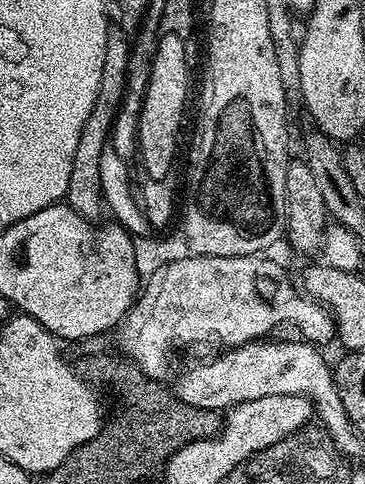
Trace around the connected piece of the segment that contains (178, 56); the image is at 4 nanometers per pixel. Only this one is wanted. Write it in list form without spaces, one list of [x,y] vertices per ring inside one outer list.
[[[162,34],[157,40],[153,64],[149,67],[149,80],[137,126],[137,149],[139,161],[148,165],[156,175],[169,175],[173,171],[173,158],[177,155],[181,118],[189,99],[189,55],[185,52],[185,44],[184,38]]]

